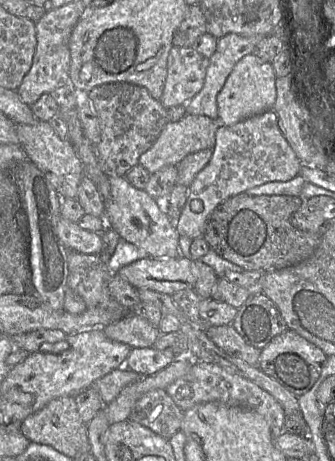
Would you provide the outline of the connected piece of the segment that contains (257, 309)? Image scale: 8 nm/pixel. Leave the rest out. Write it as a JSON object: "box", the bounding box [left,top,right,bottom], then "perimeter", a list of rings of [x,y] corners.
{"box":[232,295,288,350],"perimeter":[[[265,295],[251,296],[239,309],[232,326],[244,339],[244,341],[263,350],[276,336],[287,331],[288,327],[275,304]]]}

